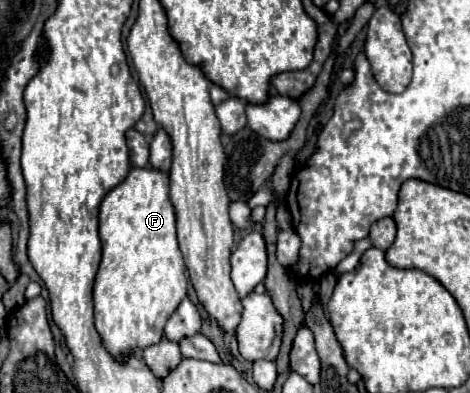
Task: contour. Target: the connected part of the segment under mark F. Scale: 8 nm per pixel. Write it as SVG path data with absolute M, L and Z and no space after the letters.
M131 167L123 183L105 195L99 209L103 259L95 277L95 327L115 357L159 343L167 317L187 295L183 255L177 245L175 209L169 199L169 173Z

